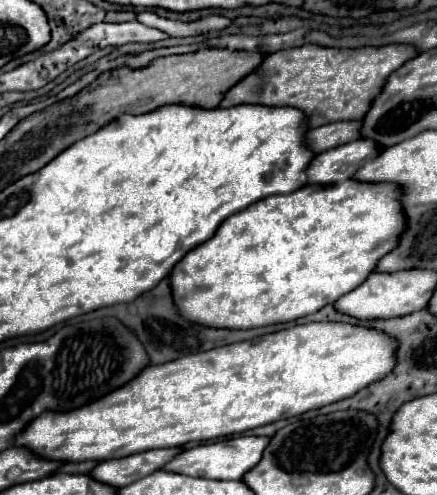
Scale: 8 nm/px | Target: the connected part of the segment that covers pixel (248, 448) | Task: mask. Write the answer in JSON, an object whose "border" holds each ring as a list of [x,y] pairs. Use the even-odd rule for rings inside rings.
{"border":[[[242,435],[242,437],[228,437],[210,445],[198,445],[192,449],[186,449],[180,453],[178,459],[174,459],[170,465],[166,465],[166,471],[174,473],[186,473],[190,477],[214,477],[214,479],[242,479],[258,461],[262,459],[264,449],[268,447],[270,437],[254,437],[254,435]]]}

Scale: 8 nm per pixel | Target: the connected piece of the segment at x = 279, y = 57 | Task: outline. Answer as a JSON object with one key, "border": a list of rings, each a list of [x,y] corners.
{"border":[[[308,43],[302,47],[282,49],[268,55],[258,71],[250,73],[238,85],[234,85],[234,89],[224,95],[220,107],[232,107],[242,103],[258,103],[272,107],[288,105],[302,109],[312,129],[334,121],[364,119],[374,97],[380,95],[386,79],[416,55],[418,49],[406,43],[358,49],[336,49]]]}

